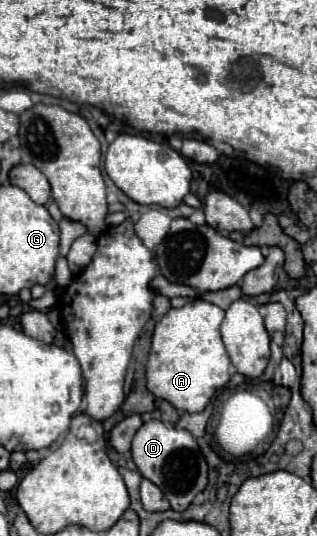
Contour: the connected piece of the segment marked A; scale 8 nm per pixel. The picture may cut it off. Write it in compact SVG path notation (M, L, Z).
M191 301L181 309L169 309L153 331L153 345L145 367L146 387L169 401L175 409L199 413L205 409L217 389L229 381L229 355L221 339L221 321L225 311L207 301Z

